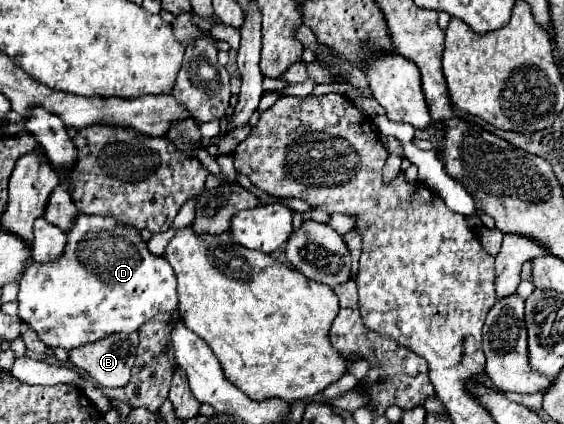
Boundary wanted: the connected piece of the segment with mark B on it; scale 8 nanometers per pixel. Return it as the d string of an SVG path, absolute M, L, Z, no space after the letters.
M138 332L110 334L100 342L82 344L70 350L68 360L100 386L124 386L130 378L138 346Z

